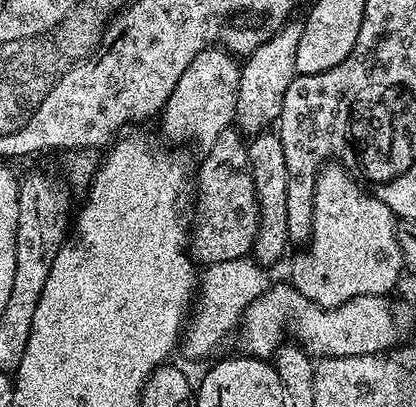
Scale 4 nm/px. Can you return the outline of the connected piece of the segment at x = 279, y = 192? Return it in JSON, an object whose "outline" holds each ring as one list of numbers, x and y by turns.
{"outline":[[275,131,257,132,247,141,248,157,252,163,254,186,258,194,260,207,260,229,251,250,257,264,271,266,287,248,290,248,288,231,286,230,286,153,282,150,282,142]]}

